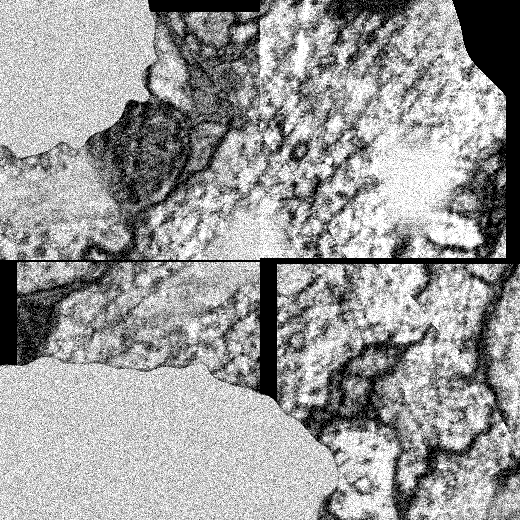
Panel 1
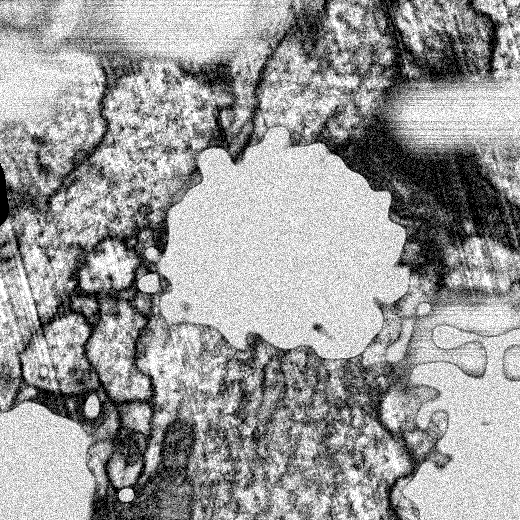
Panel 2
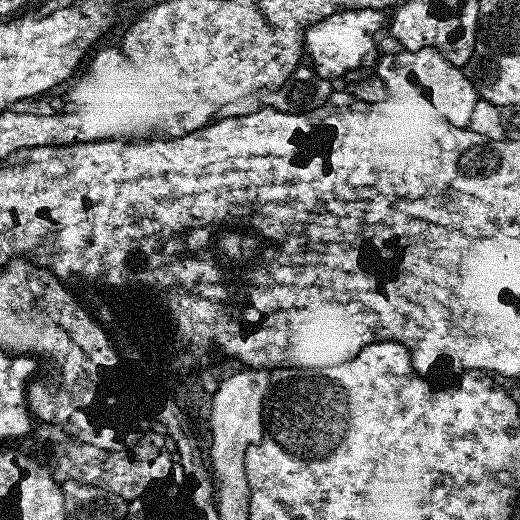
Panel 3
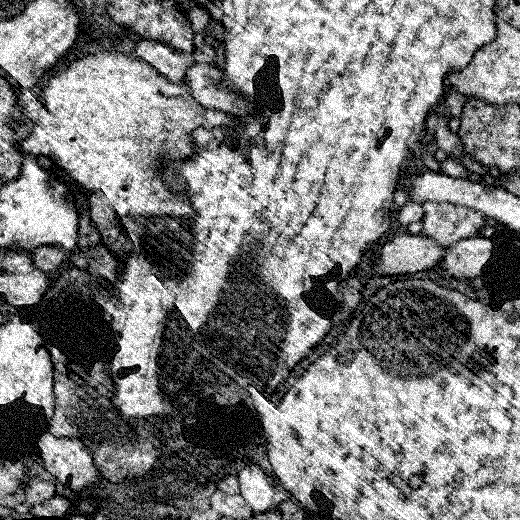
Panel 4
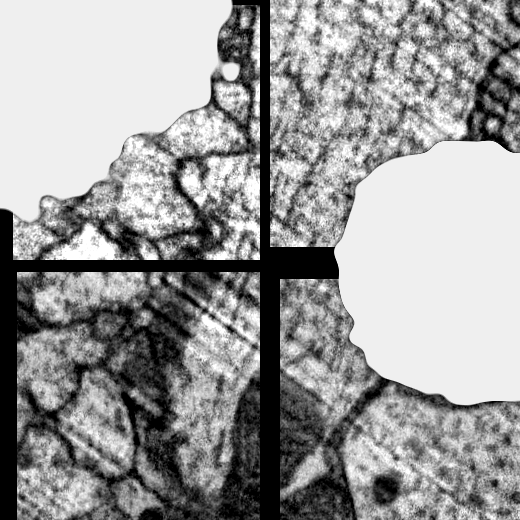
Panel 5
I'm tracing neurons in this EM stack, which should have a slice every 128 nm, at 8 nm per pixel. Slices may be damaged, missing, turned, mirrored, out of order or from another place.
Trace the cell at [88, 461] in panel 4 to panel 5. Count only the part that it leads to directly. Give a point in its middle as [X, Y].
[148, 515]

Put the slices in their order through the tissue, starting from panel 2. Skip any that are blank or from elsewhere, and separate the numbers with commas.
2, 3, 1, 5, 4

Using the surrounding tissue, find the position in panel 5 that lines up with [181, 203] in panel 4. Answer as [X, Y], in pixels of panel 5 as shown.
[224, 230]

